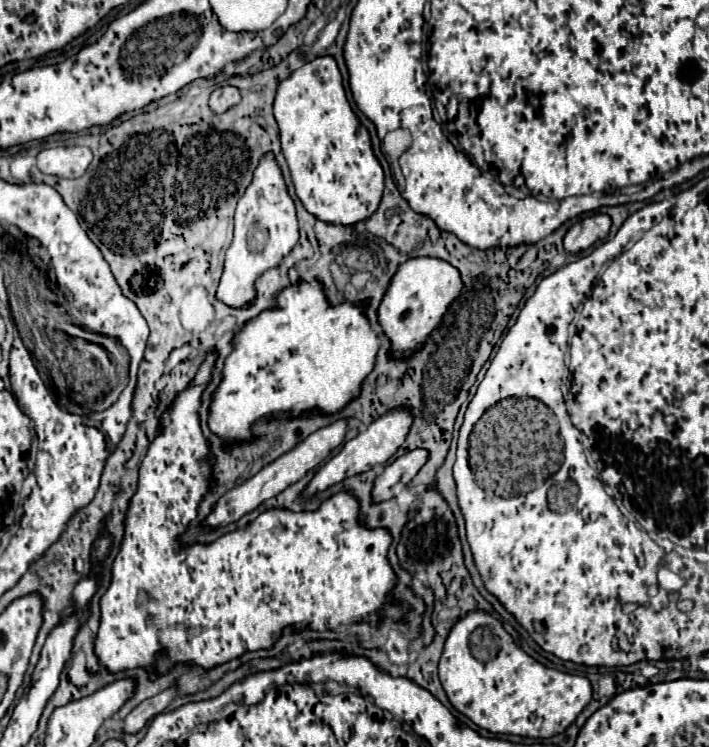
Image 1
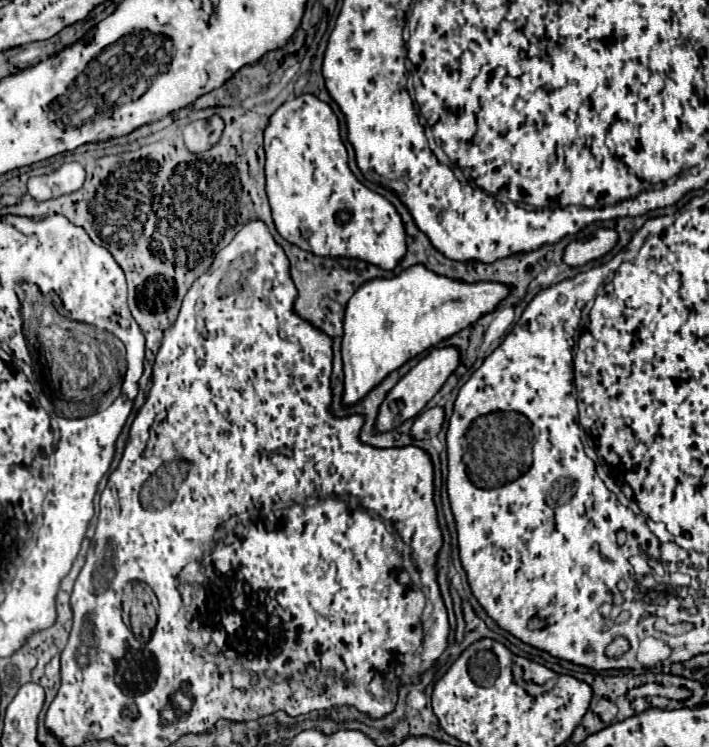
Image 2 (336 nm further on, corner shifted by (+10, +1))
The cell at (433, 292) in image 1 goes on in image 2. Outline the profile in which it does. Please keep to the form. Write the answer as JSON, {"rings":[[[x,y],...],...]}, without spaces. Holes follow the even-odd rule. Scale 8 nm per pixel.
{"rings":[[[415,265],[393,279],[363,283],[345,309],[345,335],[341,343],[345,371],[343,403],[355,405],[405,361],[495,311],[509,297],[509,291],[511,287],[503,283],[457,283],[435,275],[423,265]]]}

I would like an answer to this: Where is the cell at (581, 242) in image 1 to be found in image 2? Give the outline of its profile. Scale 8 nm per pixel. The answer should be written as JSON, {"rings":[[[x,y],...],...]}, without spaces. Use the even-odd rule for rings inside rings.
{"rings":[[[597,229],[589,239],[585,241],[573,241],[567,245],[563,261],[571,267],[581,267],[589,261],[601,259],[603,255],[607,255],[615,245],[617,245],[617,231],[613,229]]]}

